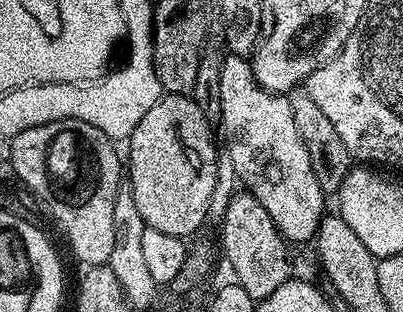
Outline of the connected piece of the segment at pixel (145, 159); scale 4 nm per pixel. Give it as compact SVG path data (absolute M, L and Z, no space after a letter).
M189 94L162 95L146 116L139 121L139 126L127 138L129 144L129 160L127 156L127 186L133 191L135 206L139 206L139 214L143 214L146 228L154 228L163 234L175 234L189 238L192 232L206 227L208 203L215 188L217 174L217 149L213 144L211 122L203 110L193 101Z

